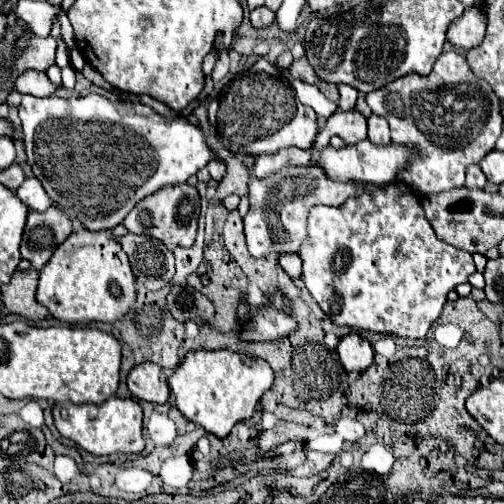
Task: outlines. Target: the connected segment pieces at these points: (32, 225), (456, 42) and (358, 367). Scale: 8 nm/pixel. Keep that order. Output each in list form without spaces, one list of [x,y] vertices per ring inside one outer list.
[[[55,206],[45,212],[29,212],[21,242],[21,256],[27,258],[33,268],[41,270],[51,258],[53,248],[65,242],[71,230],[69,216]]]
[[[481,6],[467,8],[457,20],[451,22],[447,30],[447,40],[459,50],[471,50],[475,44],[481,44],[485,36],[485,16]]]
[[[351,332],[343,336],[337,344],[339,360],[347,372],[363,372],[373,364],[373,348],[367,338]]]

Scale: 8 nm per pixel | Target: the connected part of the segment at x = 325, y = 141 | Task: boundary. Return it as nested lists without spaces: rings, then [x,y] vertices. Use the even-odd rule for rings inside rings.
[[[355,108],[353,110],[337,110],[325,124],[325,128],[319,132],[311,152],[319,152],[319,148],[325,148],[329,144],[329,138],[333,134],[339,134],[345,144],[356,144],[359,140],[367,138],[367,122],[365,116],[361,116]]]

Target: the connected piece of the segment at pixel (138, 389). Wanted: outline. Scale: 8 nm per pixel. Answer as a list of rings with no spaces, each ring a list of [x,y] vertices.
[[[143,362],[129,372],[127,386],[137,400],[151,404],[165,404],[169,398],[169,386],[163,376],[163,368],[153,362]]]

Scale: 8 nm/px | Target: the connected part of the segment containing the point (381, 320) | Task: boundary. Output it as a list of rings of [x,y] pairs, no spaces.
[[[389,182],[383,186],[375,186],[375,184],[367,184],[363,188],[363,192],[355,198],[349,198],[345,204],[341,206],[313,206],[307,218],[307,240],[299,250],[299,256],[303,260],[303,274],[301,280],[305,282],[307,290],[311,292],[311,296],[315,298],[315,302],[321,306],[321,310],[339,326],[349,326],[353,330],[371,330],[371,332],[381,332],[381,334],[395,334],[401,338],[425,338],[427,330],[431,328],[431,324],[441,316],[443,304],[447,300],[449,290],[453,290],[457,284],[467,282],[467,278],[475,272],[475,264],[473,264],[473,256],[469,252],[463,252],[443,240],[437,238],[433,226],[429,224],[429,220],[425,218],[425,212],[419,204],[419,200],[415,198],[415,194],[411,192],[399,192],[397,182]]]

